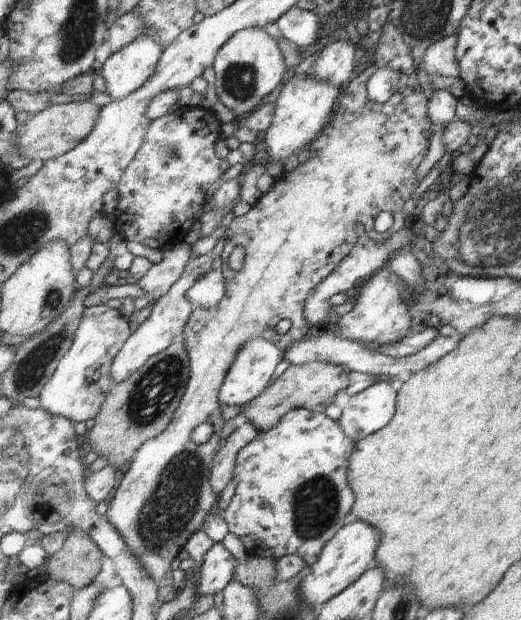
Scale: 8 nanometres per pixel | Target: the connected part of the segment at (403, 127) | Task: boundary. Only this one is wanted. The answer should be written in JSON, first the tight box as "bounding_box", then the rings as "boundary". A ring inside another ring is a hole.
{"bounding_box":[106,17,435,604],"boundary":[[[391,17],[384,24],[382,35],[372,51],[375,61],[340,93],[336,103],[339,108],[312,143],[310,158],[292,172],[283,171],[275,178],[276,182],[270,192],[262,194],[244,216],[237,216],[228,226],[231,234],[226,236],[223,252],[231,255],[235,247],[245,247],[245,265],[243,269],[235,271],[229,267],[229,263],[222,262],[221,270],[226,277],[226,296],[212,308],[193,309],[182,335],[183,345],[191,360],[191,373],[180,407],[168,428],[160,436],[146,441],[133,456],[130,468],[121,476],[120,484],[109,500],[106,519],[125,538],[138,560],[144,563],[157,585],[162,604],[175,599],[179,592],[175,590],[171,575],[173,559],[185,549],[194,533],[203,531],[204,521],[209,512],[216,510],[220,497],[215,493],[211,480],[214,460],[220,451],[221,431],[225,427],[220,391],[237,354],[253,338],[265,338],[286,350],[309,333],[311,325],[304,314],[305,300],[311,295],[312,289],[327,280],[360,243],[357,233],[359,225],[376,242],[389,239],[390,234],[406,227],[403,205],[411,200],[411,195],[420,182],[417,181],[417,169],[427,157],[435,124],[428,114],[430,99],[425,97],[415,73],[418,67],[415,67],[416,61],[411,57],[412,47],[403,39],[399,28],[392,21]],[[384,67],[401,71],[401,89],[387,103],[380,104],[368,96],[366,85],[369,78]],[[383,211],[394,215],[394,221],[387,231],[377,232],[375,221]],[[283,319],[291,322],[286,334],[277,331],[277,323]],[[201,423],[210,423],[214,430],[209,440],[197,445],[193,442],[193,433]]]}

